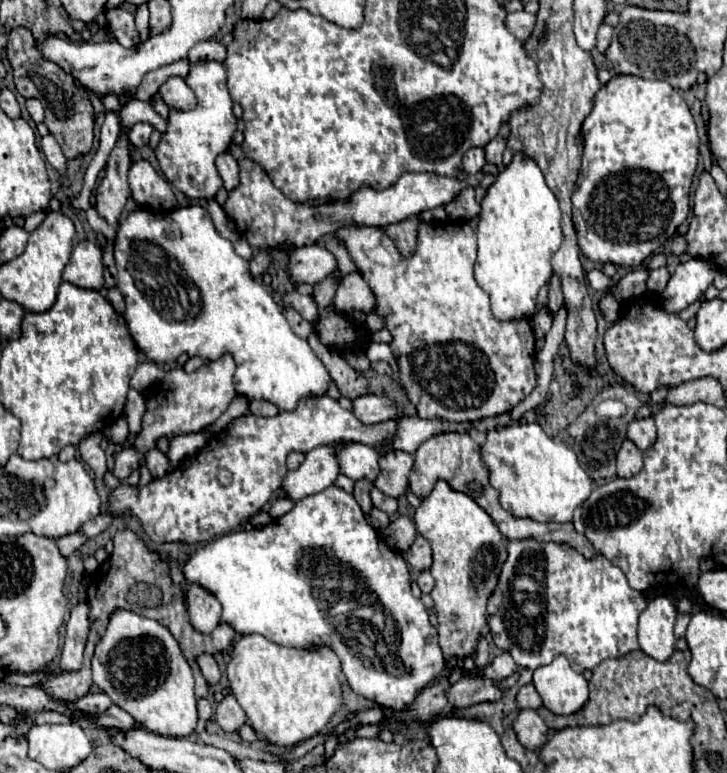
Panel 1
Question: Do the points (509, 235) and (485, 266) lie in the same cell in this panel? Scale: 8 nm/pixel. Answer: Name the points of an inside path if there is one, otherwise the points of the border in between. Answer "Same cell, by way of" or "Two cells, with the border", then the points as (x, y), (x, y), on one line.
Same cell, by way of (499, 261)

